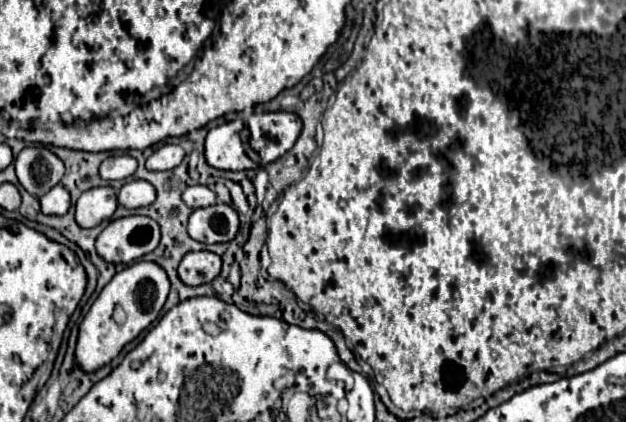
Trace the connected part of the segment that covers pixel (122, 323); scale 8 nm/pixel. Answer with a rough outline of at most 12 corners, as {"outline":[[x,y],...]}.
{"outline":[[141,260],[117,272],[79,326],[77,364],[109,364],[157,320],[169,278]]}

